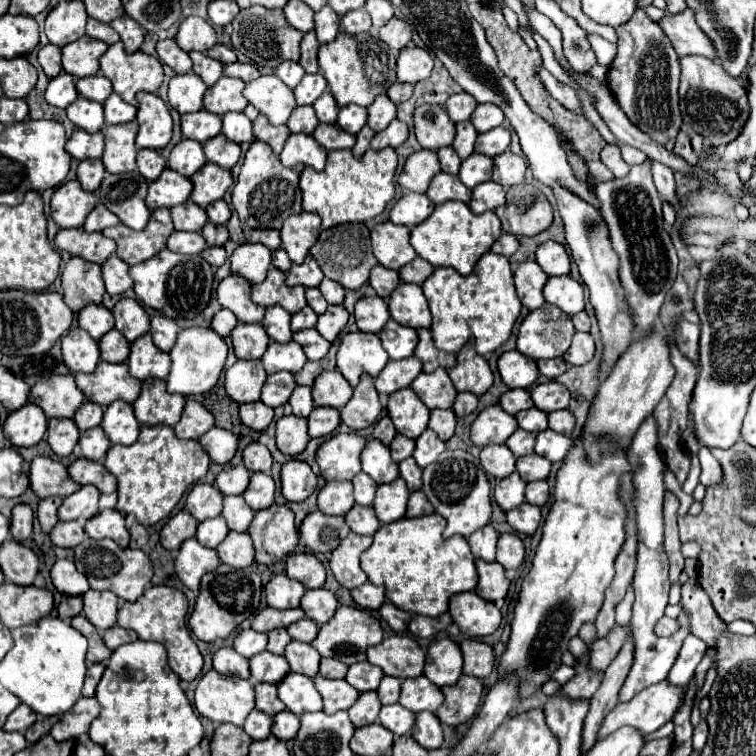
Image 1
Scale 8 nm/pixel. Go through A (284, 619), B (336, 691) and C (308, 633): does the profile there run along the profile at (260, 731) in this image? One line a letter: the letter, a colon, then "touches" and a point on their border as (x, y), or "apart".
A: apart
B: apart
C: apart

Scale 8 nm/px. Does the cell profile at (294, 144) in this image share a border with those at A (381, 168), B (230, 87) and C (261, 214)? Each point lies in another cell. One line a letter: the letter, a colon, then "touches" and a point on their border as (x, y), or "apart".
A: touches (317, 169)
B: apart
C: touches (287, 165)

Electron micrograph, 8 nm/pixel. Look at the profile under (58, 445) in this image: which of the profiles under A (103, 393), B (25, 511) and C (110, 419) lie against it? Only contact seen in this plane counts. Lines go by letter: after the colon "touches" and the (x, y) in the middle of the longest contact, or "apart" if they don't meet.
A: apart
B: apart
C: apart

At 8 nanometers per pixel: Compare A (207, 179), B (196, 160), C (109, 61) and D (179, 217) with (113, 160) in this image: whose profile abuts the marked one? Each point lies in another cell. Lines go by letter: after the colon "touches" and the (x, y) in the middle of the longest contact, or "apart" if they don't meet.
A: apart
B: apart
C: apart
D: apart

